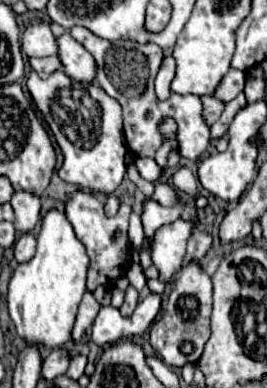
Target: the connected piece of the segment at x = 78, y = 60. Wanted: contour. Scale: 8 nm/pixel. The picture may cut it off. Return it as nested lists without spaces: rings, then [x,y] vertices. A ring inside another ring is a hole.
[[[69,33],[59,37],[57,45],[63,71],[67,73],[67,77],[79,83],[93,83],[97,77],[97,63],[93,55],[81,43],[77,43]]]

